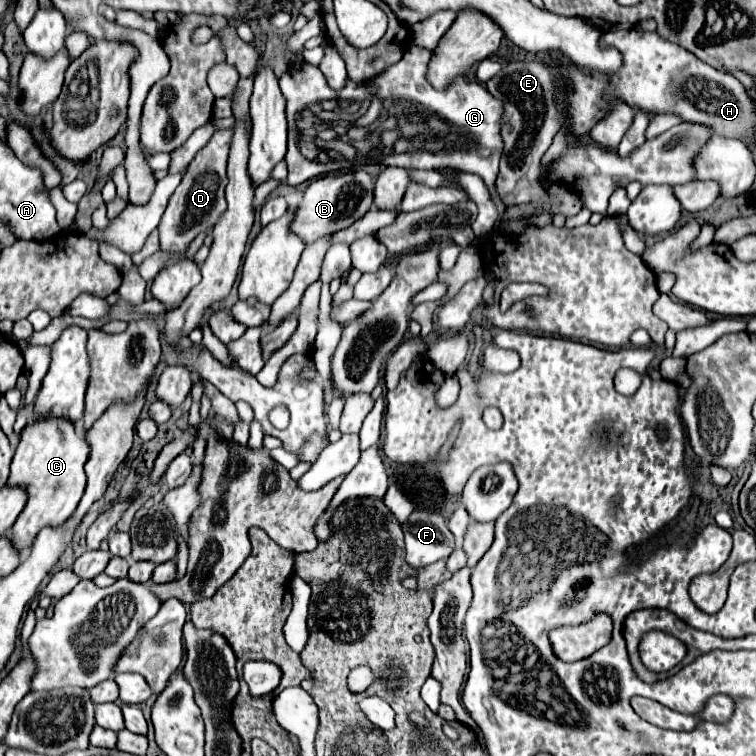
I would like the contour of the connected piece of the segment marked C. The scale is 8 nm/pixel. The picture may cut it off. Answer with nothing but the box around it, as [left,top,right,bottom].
[9,417,87,551]

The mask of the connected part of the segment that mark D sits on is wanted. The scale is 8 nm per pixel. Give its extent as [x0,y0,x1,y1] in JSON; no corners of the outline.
[159,131,231,251]

